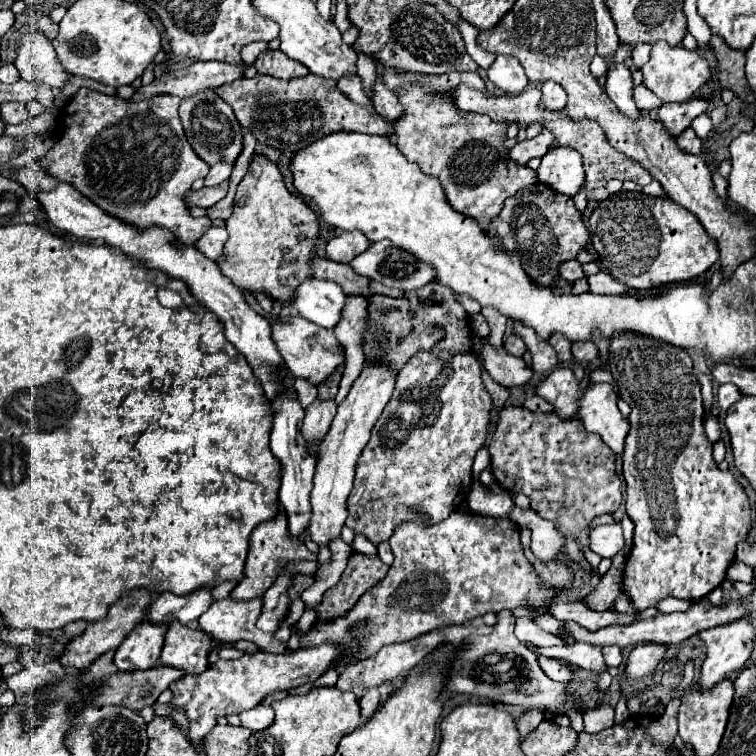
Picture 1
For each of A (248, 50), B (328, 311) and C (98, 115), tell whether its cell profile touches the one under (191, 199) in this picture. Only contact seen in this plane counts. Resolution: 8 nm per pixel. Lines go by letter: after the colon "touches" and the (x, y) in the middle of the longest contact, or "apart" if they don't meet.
A: apart
B: apart
C: touches (182, 199)

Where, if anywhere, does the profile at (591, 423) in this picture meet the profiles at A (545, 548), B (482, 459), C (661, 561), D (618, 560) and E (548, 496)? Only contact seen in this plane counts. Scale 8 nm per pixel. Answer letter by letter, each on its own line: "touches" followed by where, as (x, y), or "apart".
A: apart
B: apart
C: touches (626, 435)
D: apart
E: touches (597, 434)

